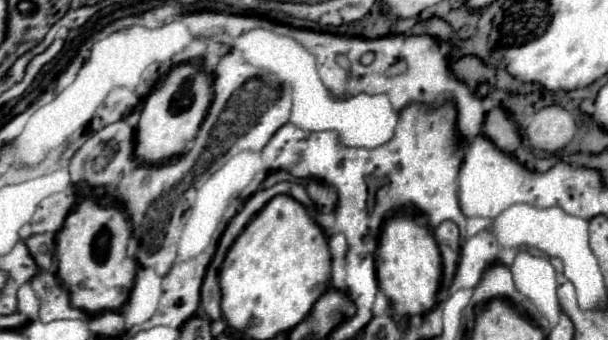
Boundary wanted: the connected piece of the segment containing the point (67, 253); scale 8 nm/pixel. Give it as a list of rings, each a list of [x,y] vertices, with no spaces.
[[[87,198],[67,216],[63,230],[57,234],[57,276],[69,290],[71,304],[87,314],[119,310],[131,296],[137,264],[127,256],[131,236],[129,220],[117,206],[103,208]]]

